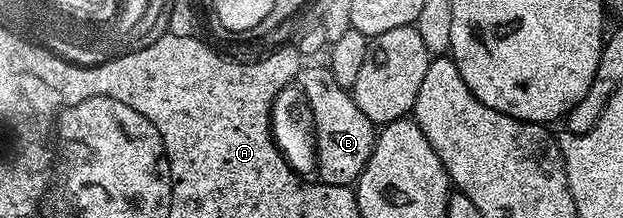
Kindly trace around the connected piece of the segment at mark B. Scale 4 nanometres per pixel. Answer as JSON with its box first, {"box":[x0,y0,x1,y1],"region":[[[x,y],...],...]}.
{"box":[299,64,378,186],"region":[[[306,64],[299,74],[299,86],[306,93],[314,113],[314,131],[317,136],[316,176],[327,185],[352,186],[357,176],[371,159],[378,130],[371,119],[359,111],[350,90],[335,83],[335,75],[324,64]]]}

